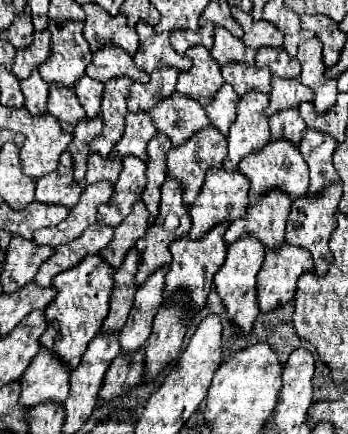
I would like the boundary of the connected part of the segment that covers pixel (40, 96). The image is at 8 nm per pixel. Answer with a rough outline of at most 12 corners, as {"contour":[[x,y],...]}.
{"contour":[[38,76],[20,82],[24,108],[44,114],[48,102],[48,84]]}

